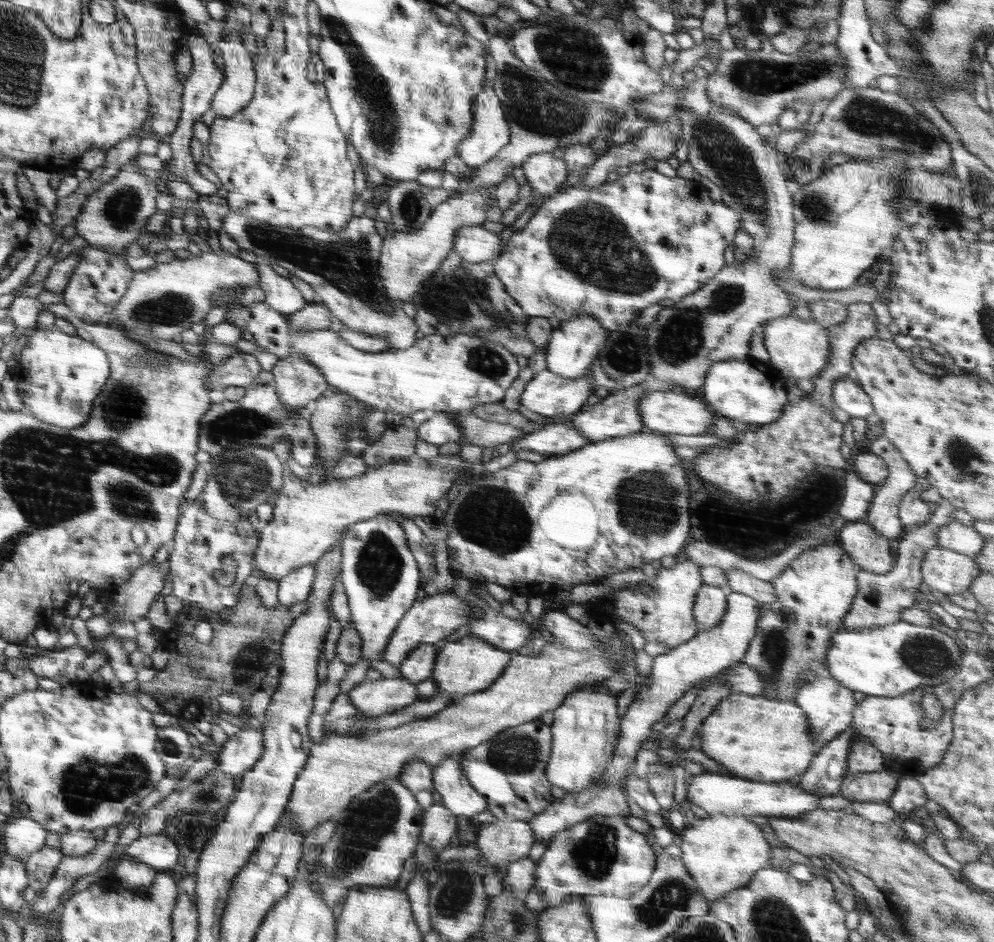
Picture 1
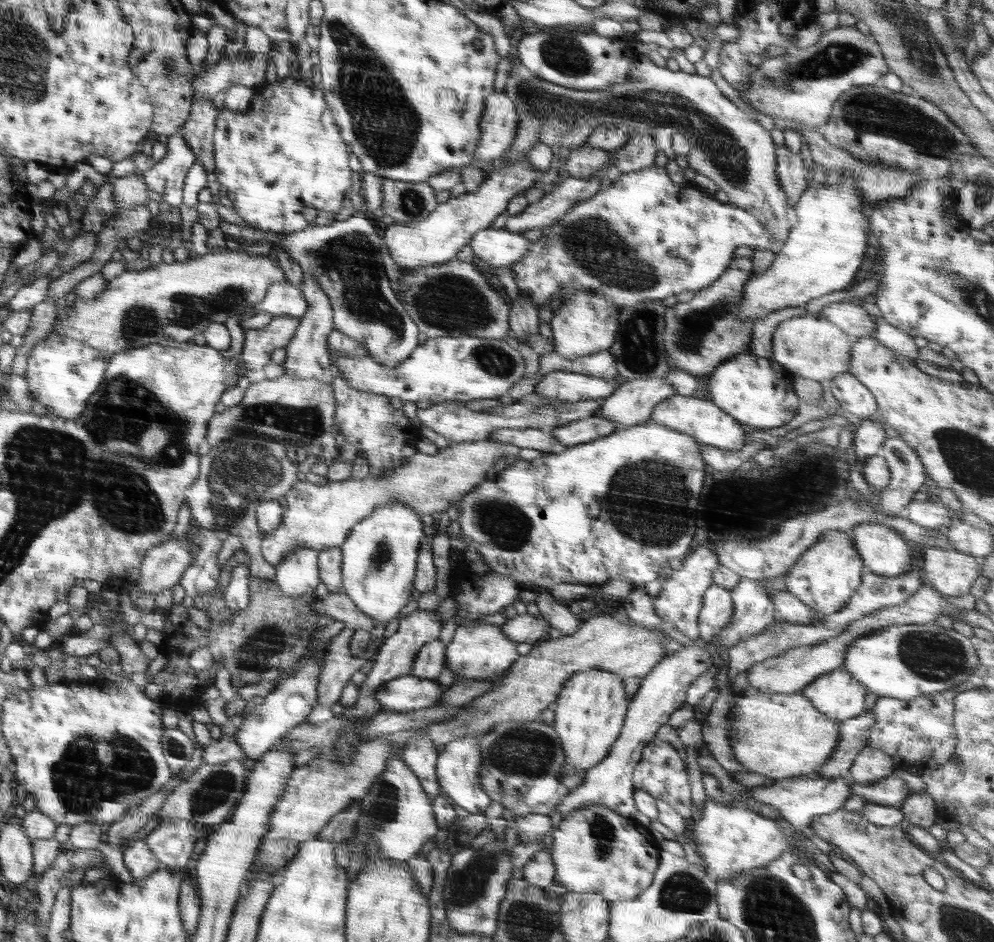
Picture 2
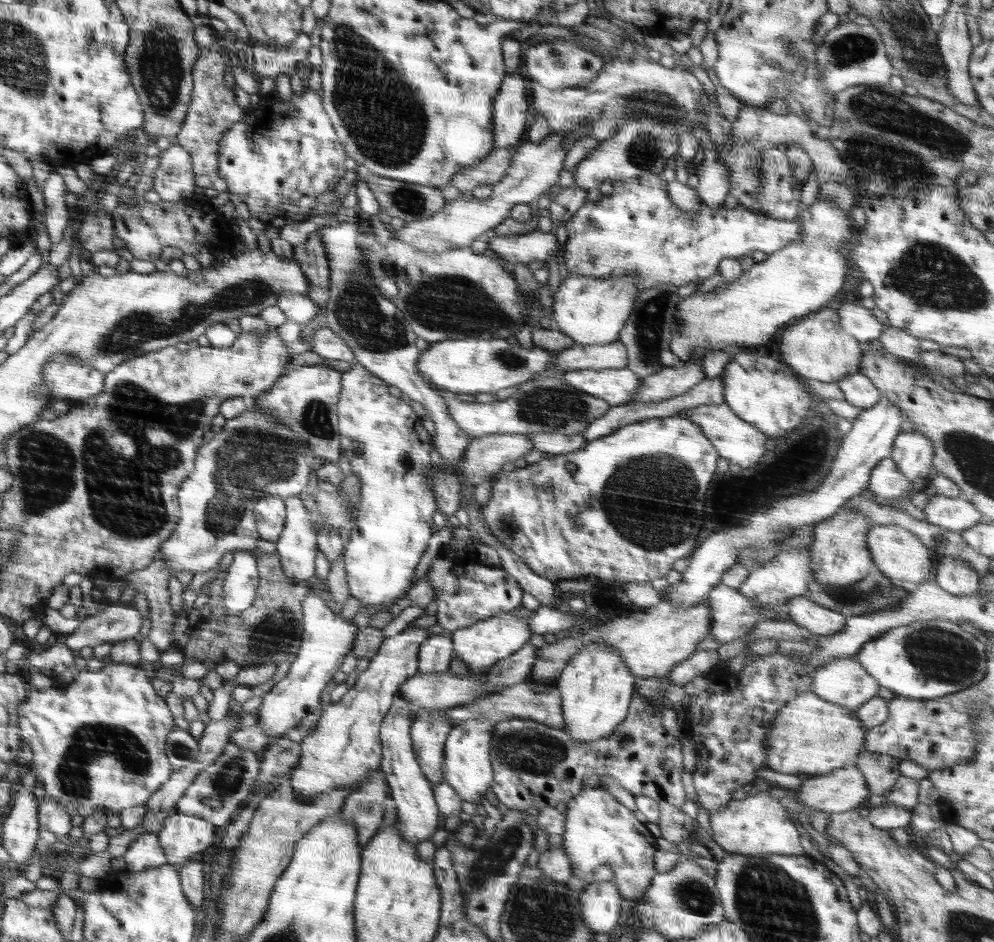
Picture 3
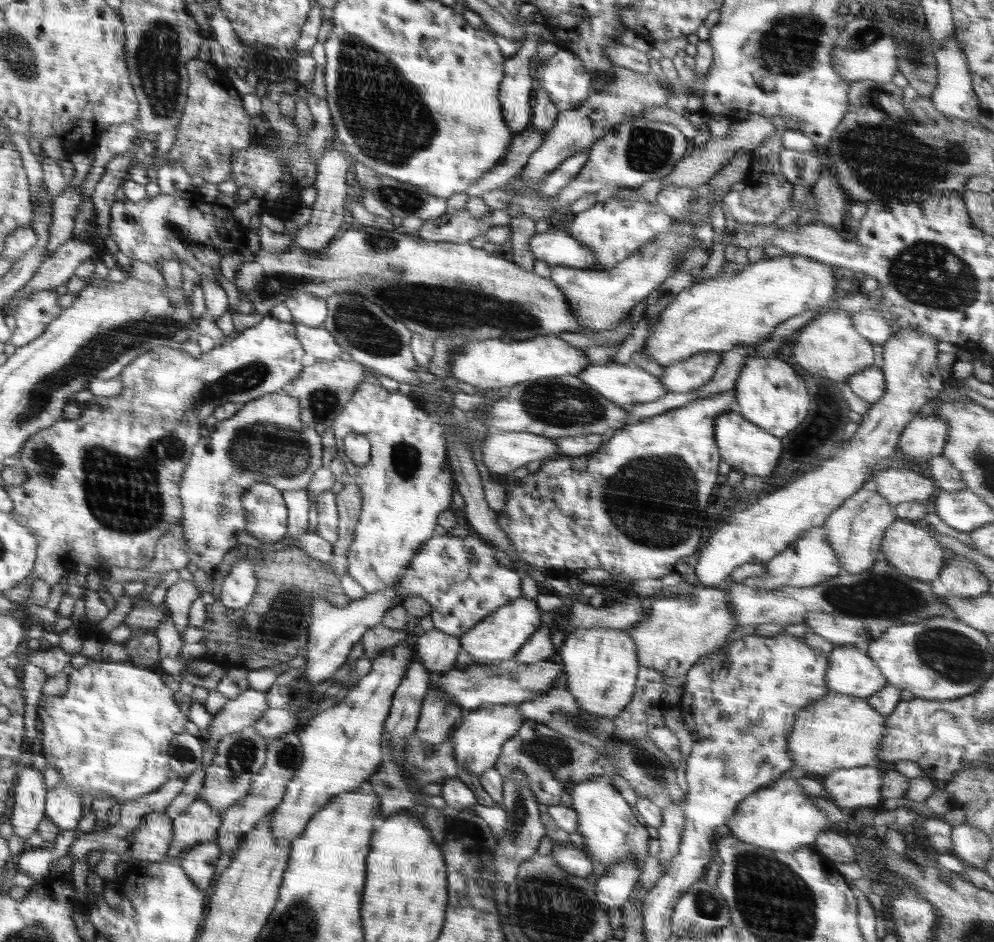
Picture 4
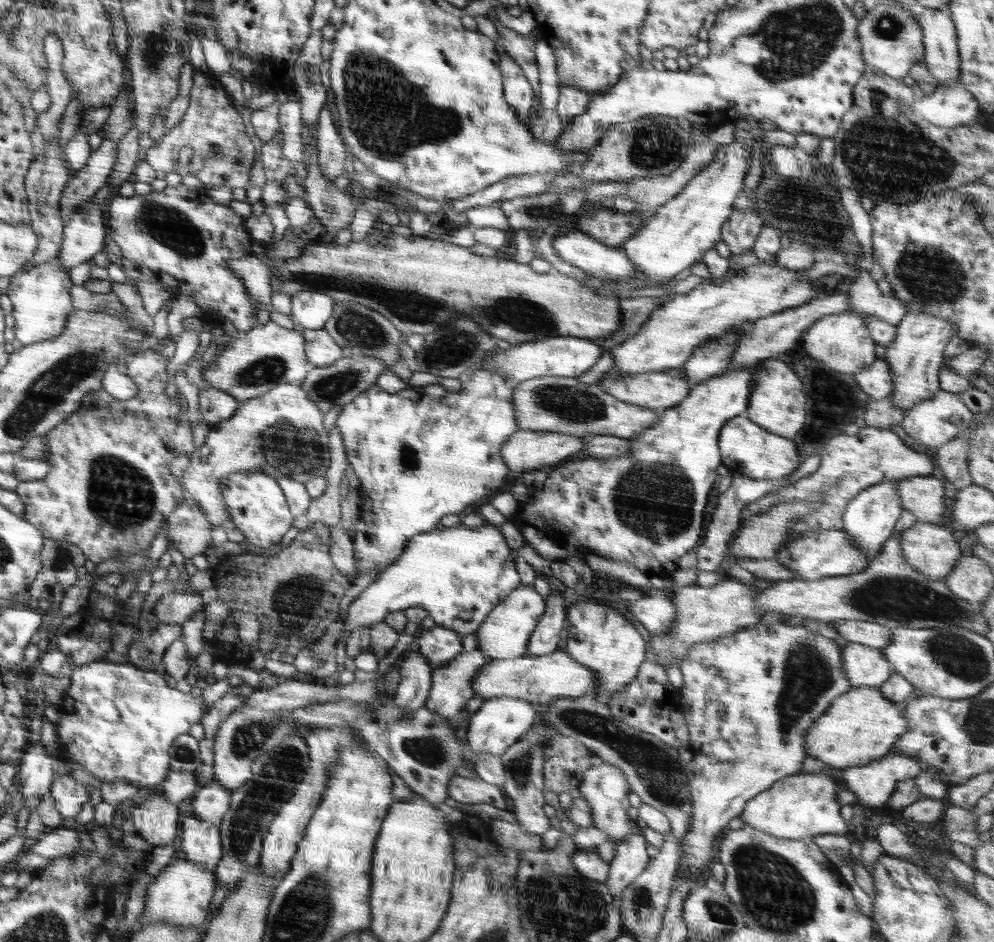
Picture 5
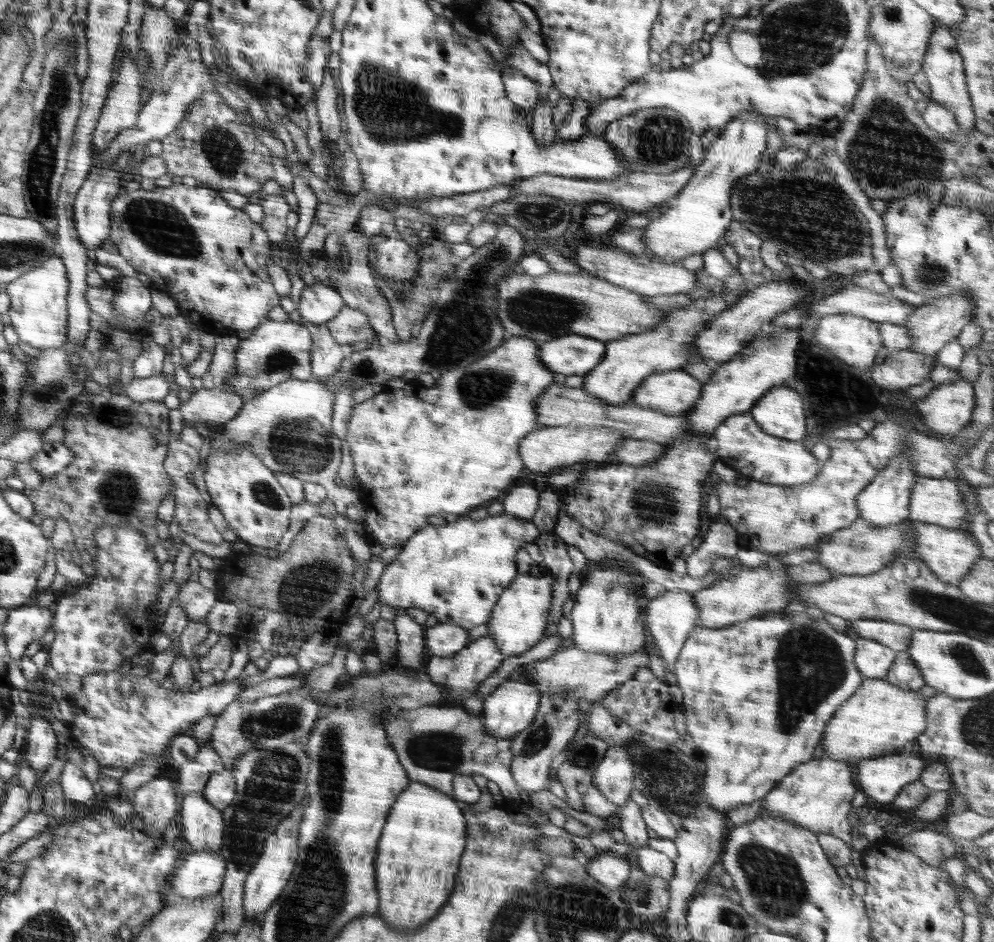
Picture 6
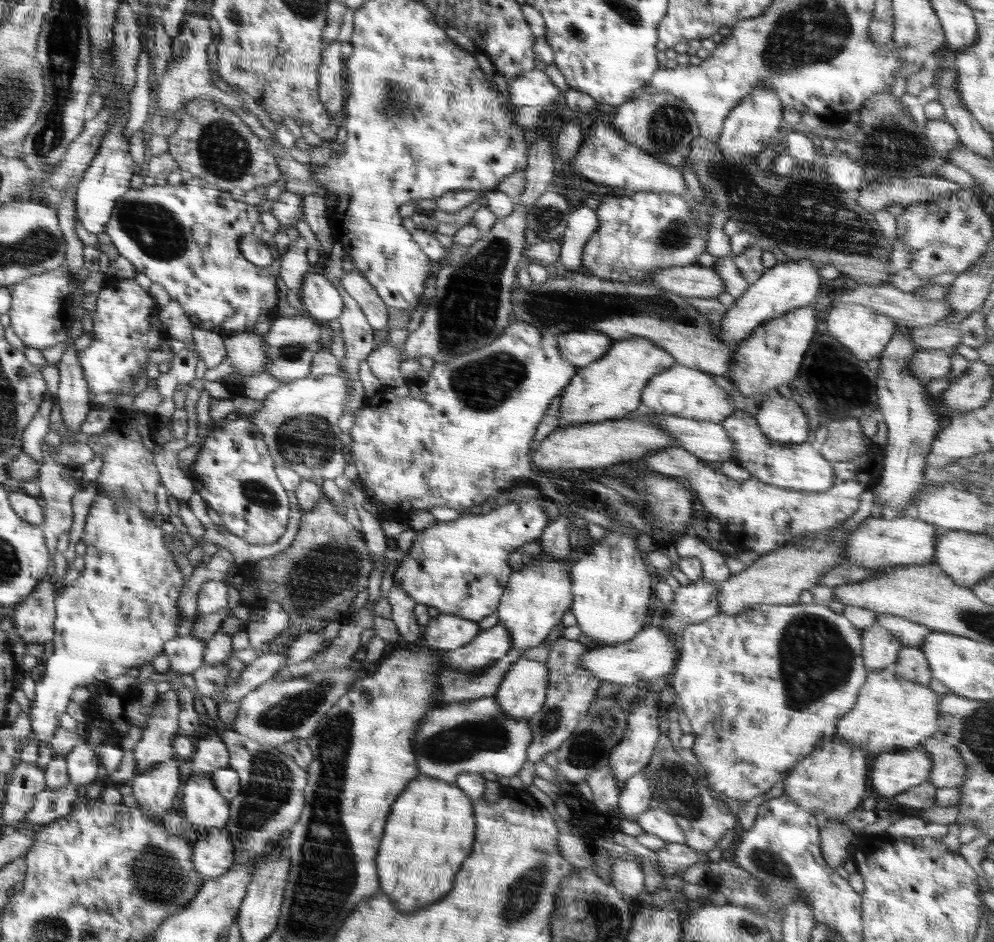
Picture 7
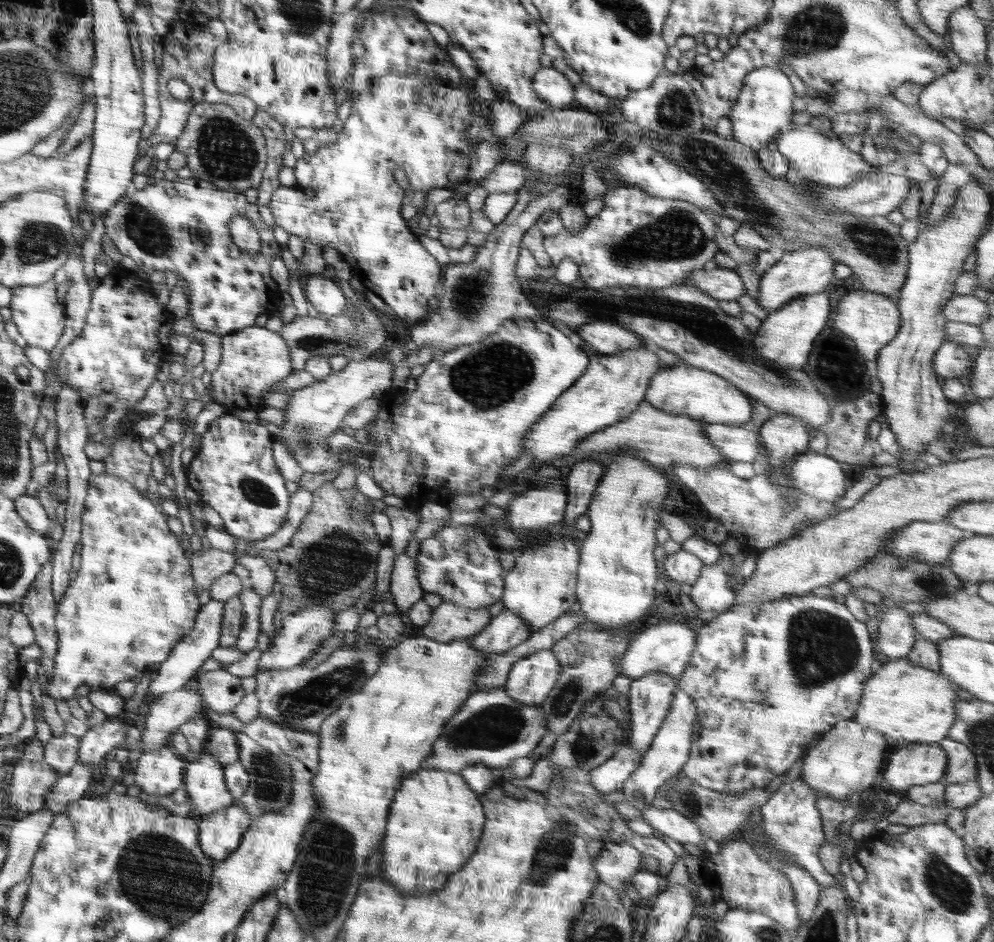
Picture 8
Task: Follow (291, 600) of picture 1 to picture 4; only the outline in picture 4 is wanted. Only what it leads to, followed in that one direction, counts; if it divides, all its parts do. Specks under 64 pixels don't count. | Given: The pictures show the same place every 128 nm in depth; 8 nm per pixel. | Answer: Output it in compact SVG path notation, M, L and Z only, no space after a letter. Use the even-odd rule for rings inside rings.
M307 488L302 490L282 490L287 506L287 531L285 536L304 536L308 531L308 511L310 500Z

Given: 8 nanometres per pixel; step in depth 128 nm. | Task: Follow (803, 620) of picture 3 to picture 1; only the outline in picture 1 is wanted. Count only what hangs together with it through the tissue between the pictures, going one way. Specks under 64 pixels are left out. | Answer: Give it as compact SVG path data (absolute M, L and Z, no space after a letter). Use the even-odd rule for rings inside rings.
M723 569L729 591L739 592L760 603L773 603L776 591L770 581L765 581L738 569Z

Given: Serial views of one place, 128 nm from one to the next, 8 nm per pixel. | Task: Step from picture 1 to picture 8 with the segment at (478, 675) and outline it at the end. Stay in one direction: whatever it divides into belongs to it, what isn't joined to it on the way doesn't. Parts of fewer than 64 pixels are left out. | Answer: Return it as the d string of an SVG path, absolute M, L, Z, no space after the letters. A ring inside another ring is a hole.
M568 539L536 541L536 543L525 540L522 555L516 558L514 568L509 570L505 576L501 601L504 603L504 608L517 614L529 626L530 635L550 624L553 620L560 618L577 601L575 588L580 553L580 548Z

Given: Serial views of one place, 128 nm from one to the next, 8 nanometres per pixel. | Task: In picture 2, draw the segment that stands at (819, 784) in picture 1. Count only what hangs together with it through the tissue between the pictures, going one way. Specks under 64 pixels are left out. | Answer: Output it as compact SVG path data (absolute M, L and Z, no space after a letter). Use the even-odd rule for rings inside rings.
M865 710L854 718L842 721L837 748L833 750L829 761L826 761L819 772L813 776L840 778L849 775L856 755L867 746L870 730L875 724L876 717L870 713L870 710Z

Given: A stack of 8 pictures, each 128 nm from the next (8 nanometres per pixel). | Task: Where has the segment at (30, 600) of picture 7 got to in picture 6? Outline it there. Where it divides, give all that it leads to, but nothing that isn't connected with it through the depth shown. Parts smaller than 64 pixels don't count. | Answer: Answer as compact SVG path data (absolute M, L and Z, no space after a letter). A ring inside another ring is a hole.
M33 601L26 605L12 608L3 627L6 650L12 661L20 663L26 646L40 636L46 634L52 622L52 612L48 608L40 608Z

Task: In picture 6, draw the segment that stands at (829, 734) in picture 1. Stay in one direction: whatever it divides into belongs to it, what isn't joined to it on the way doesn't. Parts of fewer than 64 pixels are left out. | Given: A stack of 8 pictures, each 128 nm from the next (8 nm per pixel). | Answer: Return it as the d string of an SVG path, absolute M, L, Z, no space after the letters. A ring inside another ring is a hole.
M859 637L856 640L854 665L863 678L885 678L897 656L897 652L880 642Z

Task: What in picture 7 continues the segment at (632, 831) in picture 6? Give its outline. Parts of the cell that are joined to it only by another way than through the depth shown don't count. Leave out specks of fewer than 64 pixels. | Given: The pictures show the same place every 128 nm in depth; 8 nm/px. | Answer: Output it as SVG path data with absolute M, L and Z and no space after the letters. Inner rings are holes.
M645 768L633 774L620 792L619 808L626 820L635 822L646 810L650 809L652 792L650 791L649 774Z

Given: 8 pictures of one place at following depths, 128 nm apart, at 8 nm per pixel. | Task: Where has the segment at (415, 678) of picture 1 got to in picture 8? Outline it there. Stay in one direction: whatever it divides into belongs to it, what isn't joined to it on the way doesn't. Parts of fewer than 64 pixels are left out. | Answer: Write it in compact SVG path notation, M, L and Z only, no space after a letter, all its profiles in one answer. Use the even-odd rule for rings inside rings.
M443 601L441 605L433 610L429 621L421 627L421 633L424 637L438 642L450 642L455 638L468 638L469 636L474 637L492 620L489 608L490 606L462 608L453 602Z

